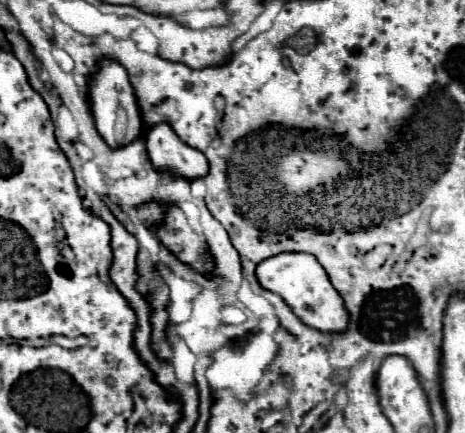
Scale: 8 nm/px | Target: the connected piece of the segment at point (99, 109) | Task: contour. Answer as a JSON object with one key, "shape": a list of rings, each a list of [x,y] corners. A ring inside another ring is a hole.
{"shape":[[[110,59],[100,61],[98,73],[90,79],[90,107],[92,107],[92,115],[94,115],[100,137],[112,149],[130,145],[132,141],[136,141],[136,137],[142,137],[144,123],[142,123],[142,115],[136,103],[134,87],[128,81],[126,69],[118,61],[110,61]]]}

